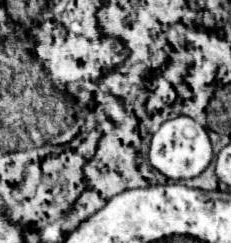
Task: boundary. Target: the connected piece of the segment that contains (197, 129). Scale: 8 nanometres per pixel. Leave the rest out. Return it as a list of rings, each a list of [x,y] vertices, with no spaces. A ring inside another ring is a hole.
[[[179,116],[179,118],[167,120],[153,134],[149,162],[151,162],[153,168],[157,168],[167,178],[173,178],[173,180],[195,178],[209,166],[211,158],[213,158],[211,140],[207,136],[205,128],[199,122],[195,122],[193,118],[189,118],[189,116]]]

